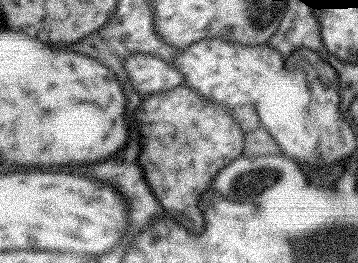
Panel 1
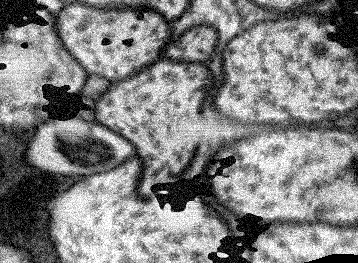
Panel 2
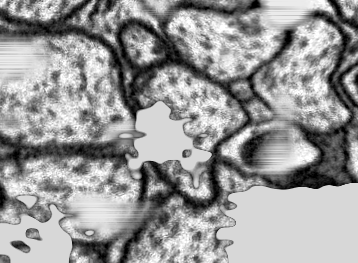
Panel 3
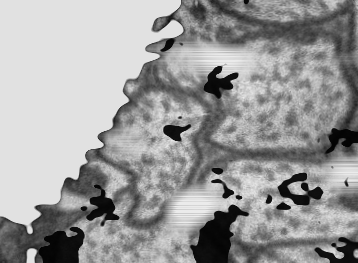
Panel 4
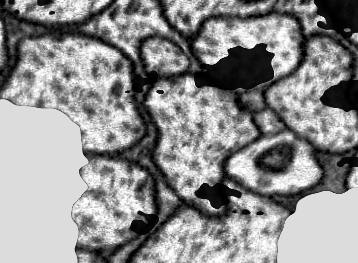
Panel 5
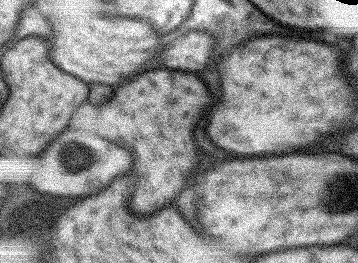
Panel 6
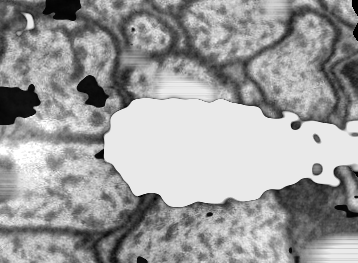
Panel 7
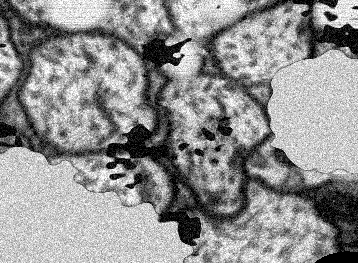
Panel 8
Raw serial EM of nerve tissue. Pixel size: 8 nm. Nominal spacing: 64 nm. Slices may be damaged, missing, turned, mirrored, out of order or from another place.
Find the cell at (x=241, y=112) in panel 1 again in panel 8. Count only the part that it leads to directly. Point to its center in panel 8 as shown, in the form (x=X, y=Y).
(x=262, y=94)

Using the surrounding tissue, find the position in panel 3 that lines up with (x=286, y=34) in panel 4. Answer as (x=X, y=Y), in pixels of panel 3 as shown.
(x=51, y=30)

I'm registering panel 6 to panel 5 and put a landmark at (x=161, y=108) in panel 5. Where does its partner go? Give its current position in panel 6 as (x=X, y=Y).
(x=195, y=104)

